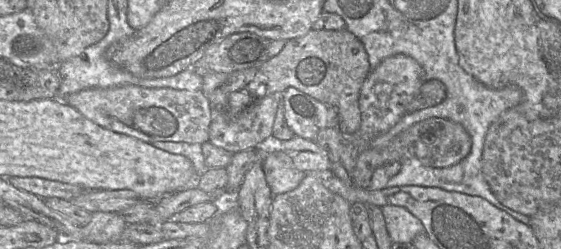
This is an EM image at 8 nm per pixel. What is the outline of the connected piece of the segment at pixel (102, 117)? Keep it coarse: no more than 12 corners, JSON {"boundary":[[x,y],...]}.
{"boundary":[[126,85],[63,101],[147,143],[209,141],[202,90]]}

